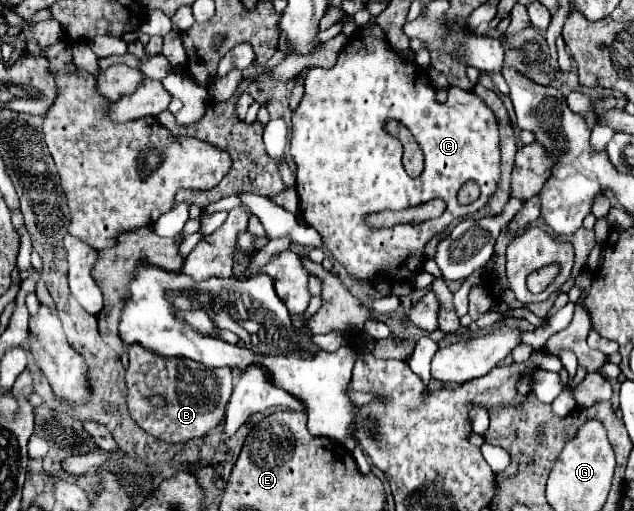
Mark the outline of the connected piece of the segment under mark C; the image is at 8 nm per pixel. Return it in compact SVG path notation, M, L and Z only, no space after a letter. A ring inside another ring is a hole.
M359 28L359 30L351 36L351 40L347 40L347 44L345 44L345 48L339 52L337 64L335 64L333 68L311 68L311 70L309 70L309 76L305 78L305 96L303 96L303 100L299 102L297 110L293 112L289 154L291 154L293 162L297 164L297 194L299 194L299 206L301 206L301 214L303 214L305 222L307 222L309 226L313 226L313 228L323 236L325 248L337 258L337 262L341 262L341 264L347 268L347 272L349 272L351 276L355 276L357 280L361 280L361 282L371 282L371 280L375 280L375 278L377 278L377 280L379 280L379 278L387 278L387 280L391 280L391 282L399 282L399 284L411 282L411 278L415 276L415 272L419 272L421 266L423 266L423 246L427 244L427 240L429 240L431 236L435 236L437 232L443 232L455 218L461 218L461 216L467 216L467 214L479 210L479 208L493 196L493 192L495 192L495 188L497 188L497 180L499 180L499 130L497 130L497 120L495 120L493 112L483 104L483 100L477 98L473 92L465 92L465 90L457 88L457 86L451 86L451 88L449 88L449 98L447 98L447 102L445 102L445 104L439 104L439 102L435 100L435 88L433 88L433 84L427 80L427 70L425 70L425 68L419 68L419 66L413 64L413 62L403 62L403 60L399 60L399 58L393 54L393 50L391 50L391 46L387 44L387 40L371 36L365 28ZM389 118L401 120L401 122L411 130L411 134L413 134L413 138L417 140L417 144L421 146L423 156L425 156L425 168L423 168L421 176L411 178L411 176L405 172L403 162L401 162L401 156L403 156L403 146L401 146L401 142L399 142L397 138L385 134L385 130L383 130L383 122L389 120ZM467 180L477 180L477 184L479 184L479 188L481 188L481 196L479 196L479 200L475 200L473 204L463 206L463 204L457 202L457 190L459 190L459 188L463 186L463 182L467 182ZM433 198L441 198L441 200L447 204L447 210L445 210L439 218L435 218L435 220L427 220L427 222L421 222L421 224L399 224L399 226L381 228L381 230L369 228L369 226L365 226L365 222L363 222L363 218L365 218L367 214L371 214L371 212L403 210L403 208L417 206L417 204L427 202L427 200L433 200Z

